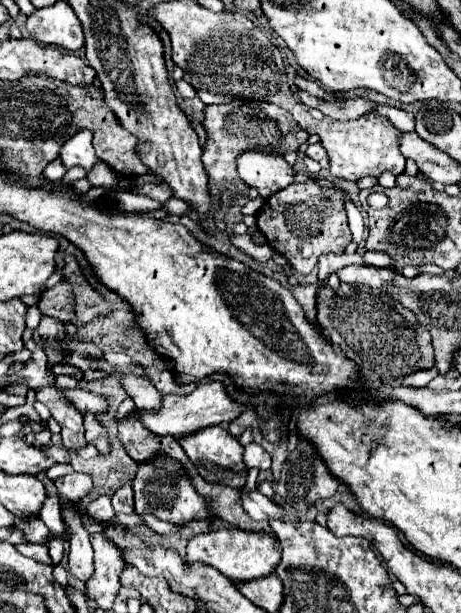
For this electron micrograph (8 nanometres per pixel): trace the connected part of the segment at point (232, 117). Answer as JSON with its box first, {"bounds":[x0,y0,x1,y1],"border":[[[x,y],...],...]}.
{"bounds":[203,102,309,192],"border":[[[229,102],[223,106],[207,106],[203,126],[209,134],[209,142],[203,152],[203,164],[209,178],[235,188],[237,192],[241,192],[241,182],[239,176],[235,176],[235,156],[243,152],[243,148],[285,154],[287,150],[297,150],[309,138],[287,110],[269,102]]]}

